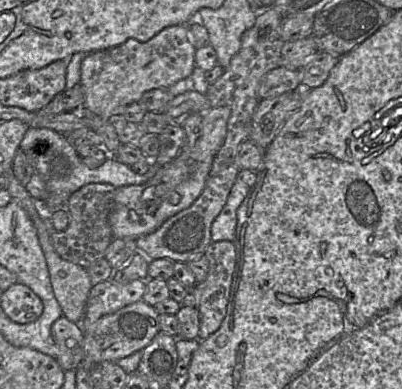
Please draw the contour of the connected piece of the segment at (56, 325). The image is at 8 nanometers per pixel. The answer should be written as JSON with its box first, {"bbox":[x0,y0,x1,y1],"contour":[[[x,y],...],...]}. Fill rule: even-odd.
{"bbox":[51,315,84,371],"contour":[[[62,315],[53,323],[51,334],[58,347],[56,360],[61,368],[64,371],[76,370],[84,360],[84,332],[80,323]]]}

